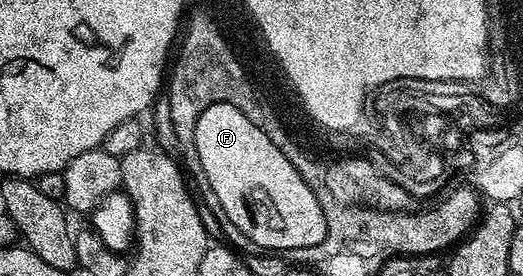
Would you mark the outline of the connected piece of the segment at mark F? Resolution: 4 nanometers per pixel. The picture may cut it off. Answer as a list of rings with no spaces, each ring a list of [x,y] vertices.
[[[229,103],[205,107],[197,119],[195,142],[202,173],[209,179],[222,210],[253,243],[261,243],[264,251],[284,251],[313,247],[325,239],[327,220],[317,195],[262,128],[246,118],[244,110]]]

